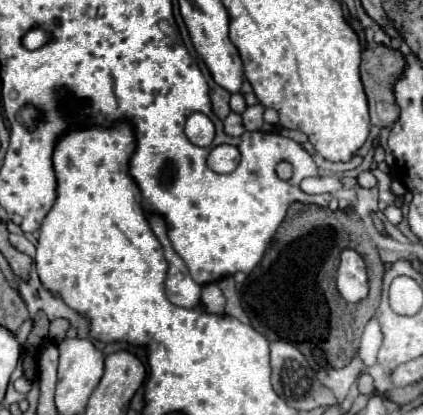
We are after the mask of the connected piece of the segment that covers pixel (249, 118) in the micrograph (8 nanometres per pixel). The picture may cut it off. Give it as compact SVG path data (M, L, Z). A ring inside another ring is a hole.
M261 103L257 105L251 105L243 111L243 125L247 131L259 131L261 125L263 125L263 113L265 113L265 107Z

